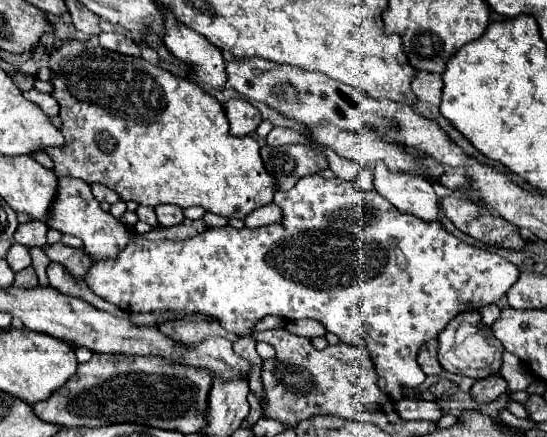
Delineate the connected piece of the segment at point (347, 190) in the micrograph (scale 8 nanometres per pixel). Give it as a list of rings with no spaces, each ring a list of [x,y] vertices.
[[[319,174],[313,176],[305,176],[301,178],[291,190],[275,192],[275,200],[273,200],[281,210],[283,210],[283,220],[271,226],[261,226],[261,228],[233,228],[233,226],[223,226],[223,228],[207,228],[205,232],[187,238],[187,240],[145,240],[145,238],[137,238],[133,240],[125,250],[119,252],[117,260],[105,260],[105,262],[97,262],[89,268],[85,282],[87,286],[101,296],[107,302],[113,302],[115,306],[119,306],[121,310],[127,312],[185,312],[185,314],[207,314],[215,320],[221,322],[221,326],[229,332],[235,332],[237,336],[245,336],[251,332],[253,324],[265,316],[279,316],[285,320],[303,320],[303,318],[313,318],[317,322],[321,322],[329,332],[337,334],[341,342],[345,344],[353,344],[353,346],[361,346],[369,352],[371,360],[375,362],[375,370],[379,374],[379,386],[381,390],[385,390],[385,394],[389,394],[393,400],[401,400],[403,386],[409,388],[417,388],[425,382],[425,372],[421,370],[421,366],[417,364],[417,352],[419,348],[431,340],[437,338],[441,334],[441,330],[445,330],[445,326],[461,312],[465,310],[479,310],[487,304],[497,302],[501,296],[507,294],[507,290],[515,284],[515,280],[519,278],[519,268],[515,264],[511,264],[509,260],[501,258],[495,252],[471,246],[459,238],[455,238],[453,234],[449,234],[441,222],[433,220],[433,222],[425,222],[413,214],[403,214],[397,208],[393,208],[393,204],[389,204],[377,190],[371,192],[361,192],[355,188],[353,182],[341,180],[341,178],[321,178]]]

